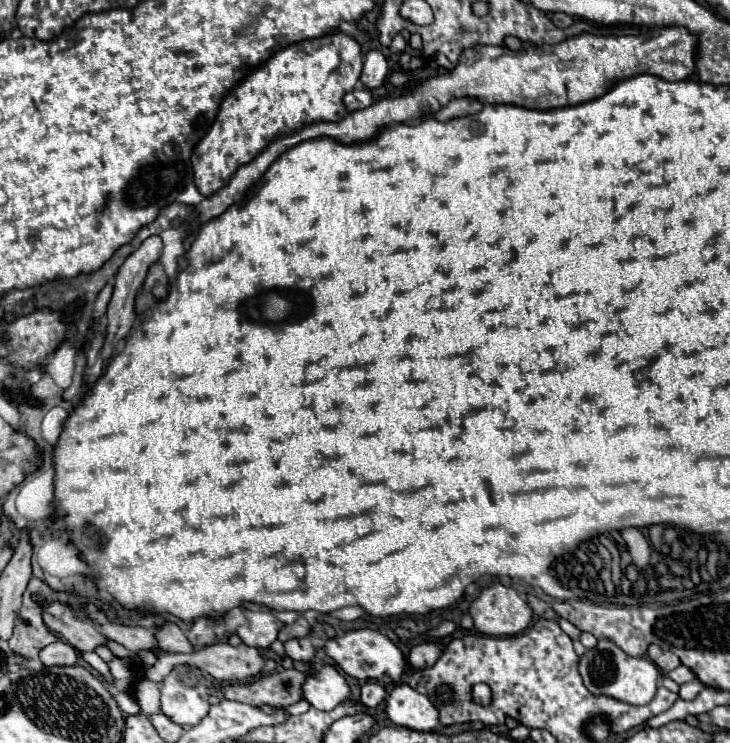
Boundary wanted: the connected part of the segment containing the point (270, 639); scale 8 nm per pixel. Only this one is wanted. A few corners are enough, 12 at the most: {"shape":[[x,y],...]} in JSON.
{"shape":[[248,611],[236,633],[246,645],[266,651],[284,623],[272,611]]}

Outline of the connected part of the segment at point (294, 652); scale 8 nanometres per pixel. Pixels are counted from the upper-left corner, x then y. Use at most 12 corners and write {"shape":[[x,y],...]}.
{"shape":[[308,637],[286,641],[288,657],[312,663],[314,645]]}

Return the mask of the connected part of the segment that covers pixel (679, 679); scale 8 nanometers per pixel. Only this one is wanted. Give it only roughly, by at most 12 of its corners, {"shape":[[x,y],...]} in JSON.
{"shape":[[684,665],[669,672],[668,676],[679,685],[695,679]]}

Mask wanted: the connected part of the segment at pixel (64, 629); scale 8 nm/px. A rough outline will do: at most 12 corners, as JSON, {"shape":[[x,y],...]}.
{"shape":[[66,605],[46,607],[44,623],[80,653],[106,645],[92,621]]}

